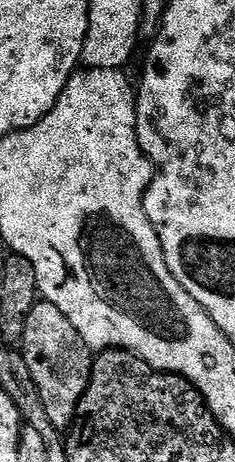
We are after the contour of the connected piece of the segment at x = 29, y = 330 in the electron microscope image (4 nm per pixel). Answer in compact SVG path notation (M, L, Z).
M41 299L34 310L30 310L30 318L26 318L22 351L26 366L30 368L31 377L42 396L47 417L59 430L71 428L76 418L78 402L82 402L82 394L86 394L86 386L90 382L93 349L89 348L82 334L78 334L78 330L70 326L70 318L66 318L66 314L58 310L58 306Z

